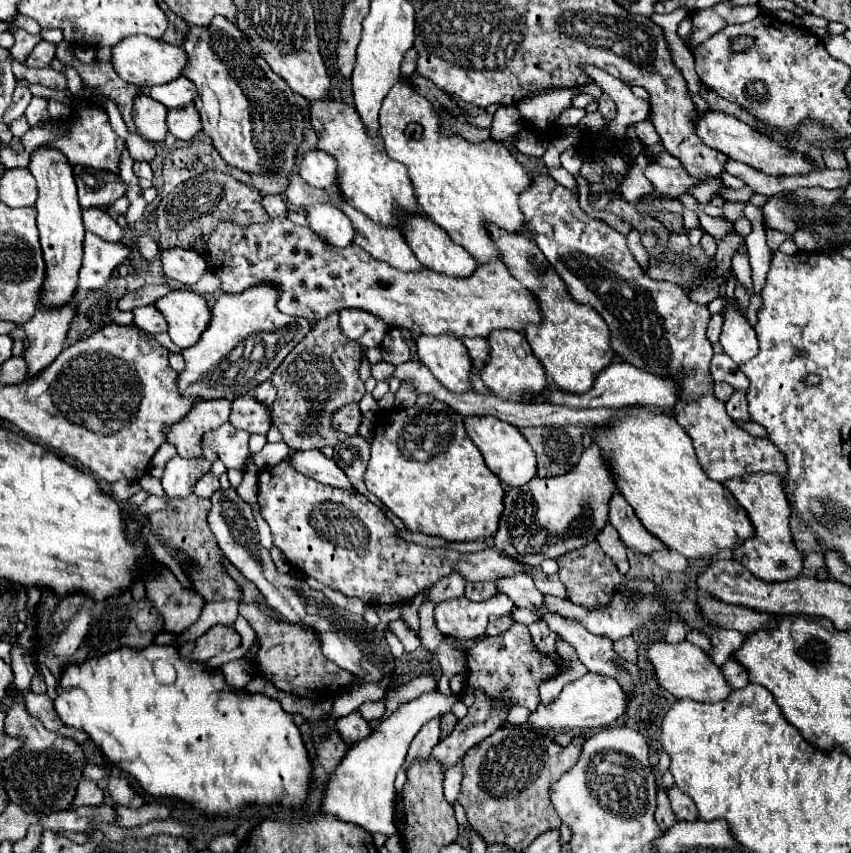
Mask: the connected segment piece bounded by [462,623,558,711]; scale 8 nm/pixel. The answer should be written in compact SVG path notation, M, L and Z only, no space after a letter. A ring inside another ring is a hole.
M512 625L508 631L496 637L486 637L474 649L466 653L468 659L468 689L464 693L464 703L472 705L474 695L470 689L482 689L492 699L502 699L508 705L522 705L530 711L538 707L538 687L544 679L558 671L558 661L554 657L542 657L528 635L526 625Z

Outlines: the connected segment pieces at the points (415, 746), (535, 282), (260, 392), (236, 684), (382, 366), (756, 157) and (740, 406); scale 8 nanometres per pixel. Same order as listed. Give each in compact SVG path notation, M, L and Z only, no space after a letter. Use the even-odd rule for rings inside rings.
M436 717L434 721L422 725L420 733L414 737L414 741L412 741L412 745L410 745L410 751L408 751L404 769L410 767L412 759L426 759L426 757L430 755L432 747L440 741L440 719L442 719L442 717Z
M488 225L488 235L492 237L494 245L498 245L500 259L504 261L504 265L508 265L512 277L516 277L540 301L540 313L544 313L544 321L540 325L528 325L528 329L524 329L524 335L536 359L546 369L546 375L552 377L552 381L562 391L588 391L600 369L608 367L614 359L614 353L610 349L608 325L600 315L596 315L592 307L580 305L568 297L564 281L546 261L544 253L536 247L536 243L530 241L524 233L508 233L506 229Z
M266 381L264 385L258 385L258 387L254 389L254 399L260 401L262 405L266 405L266 407L272 407L272 403L274 403L274 399L276 399L276 389L272 387L270 381Z
M240 659L240 661L224 663L222 675L232 689L246 689L248 681L252 677L256 677L256 669L254 669L254 665L248 663L248 659Z
M380 361L380 363L376 363L376 365L370 367L370 373L372 373L372 377L376 381L386 381L394 373L394 365L388 365L388 363Z
M698 111L698 119L696 119L696 135L700 137L700 141L720 153L724 153L726 157L734 159L734 161L742 161L762 173L770 173L770 175L796 175L796 173L810 173L812 163L796 153L796 151L788 151L780 145L776 145L772 139L768 139L764 133L752 129L750 125L738 121L732 115L720 113L720 111L706 111L700 113Z
M734 391L730 401L726 403L726 411L732 419L740 419L740 421L750 421L748 417L748 401L744 391Z

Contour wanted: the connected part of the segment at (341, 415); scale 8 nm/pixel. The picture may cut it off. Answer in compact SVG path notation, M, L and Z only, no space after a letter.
M358 403L344 405L344 409L338 409L332 415L332 429L342 431L346 435L354 435L360 427L360 417L362 417L362 413L360 413Z

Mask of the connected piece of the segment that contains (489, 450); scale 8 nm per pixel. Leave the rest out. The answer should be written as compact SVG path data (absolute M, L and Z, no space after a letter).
M466 417L464 427L466 427L468 437L480 449L488 469L500 481L504 481L510 487L518 487L518 485L526 485L532 477L536 477L536 455L532 447L528 445L528 441L522 437L522 433L514 425L504 423L496 417Z

